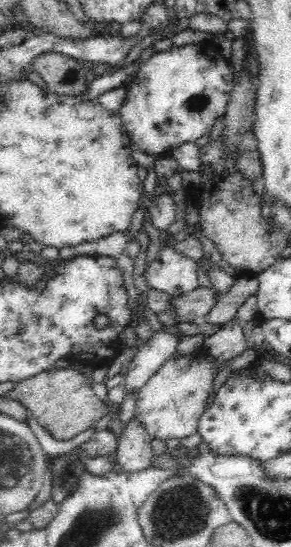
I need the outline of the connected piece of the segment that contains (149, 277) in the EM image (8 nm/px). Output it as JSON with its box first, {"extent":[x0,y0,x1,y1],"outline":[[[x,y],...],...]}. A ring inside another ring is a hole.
{"extent":[142,246,200,298],"outline":[[[164,246],[158,253],[158,258],[148,263],[142,274],[146,284],[152,290],[167,292],[172,298],[200,287],[198,283],[198,262],[176,252],[171,246]]]}

